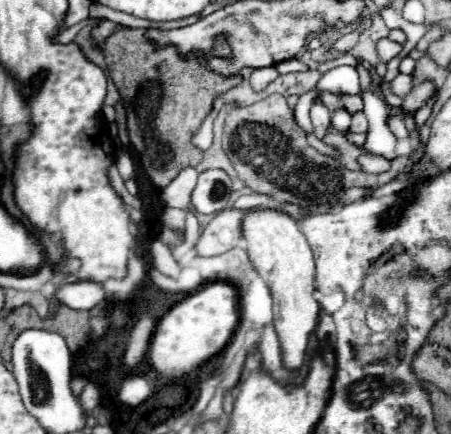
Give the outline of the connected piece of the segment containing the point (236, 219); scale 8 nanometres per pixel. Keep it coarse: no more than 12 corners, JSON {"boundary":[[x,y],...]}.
{"boundary":[[226,208],[204,228],[200,256],[218,256],[242,244],[250,210]]}

